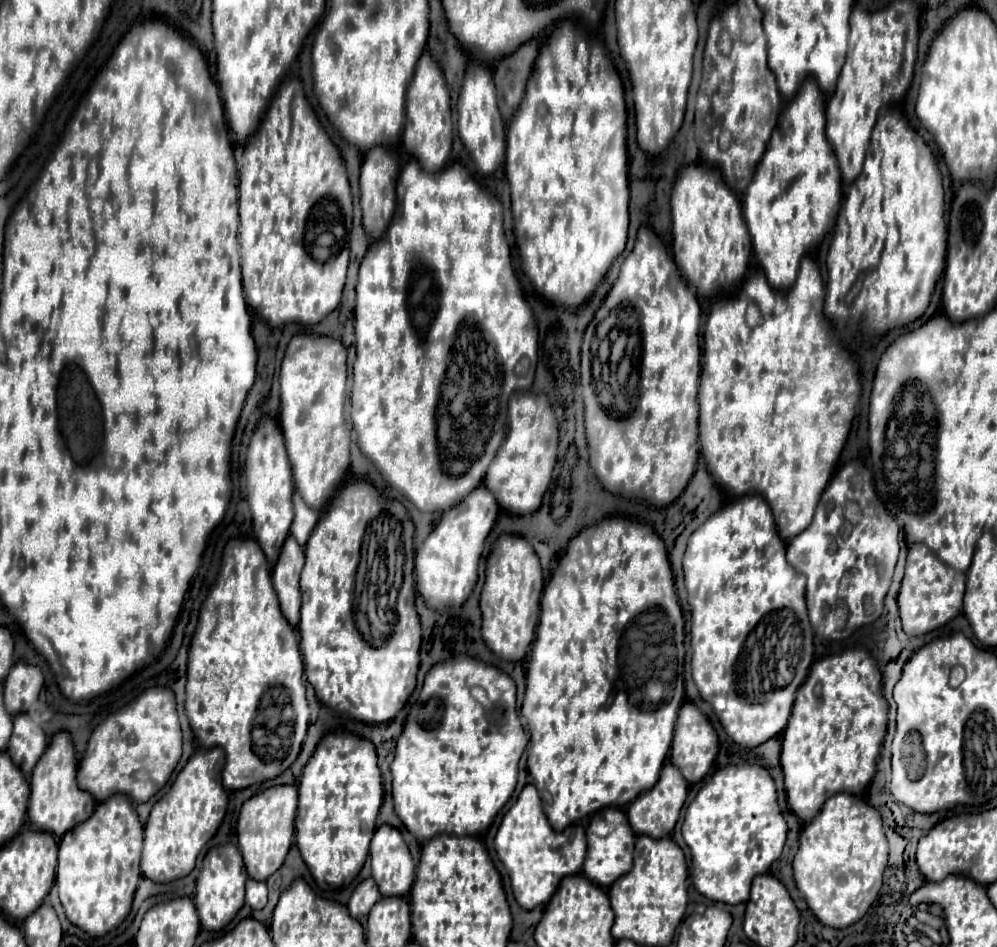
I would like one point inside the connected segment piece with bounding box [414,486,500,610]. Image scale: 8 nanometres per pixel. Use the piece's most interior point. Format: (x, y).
(446, 568)

